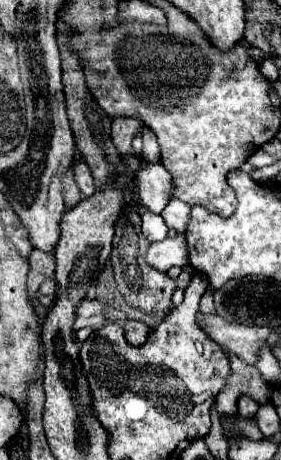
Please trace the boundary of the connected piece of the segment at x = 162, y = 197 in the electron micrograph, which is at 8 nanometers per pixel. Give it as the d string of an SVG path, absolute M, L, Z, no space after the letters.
M144 162L134 176L140 202L154 214L160 214L172 198L172 176L160 162Z

